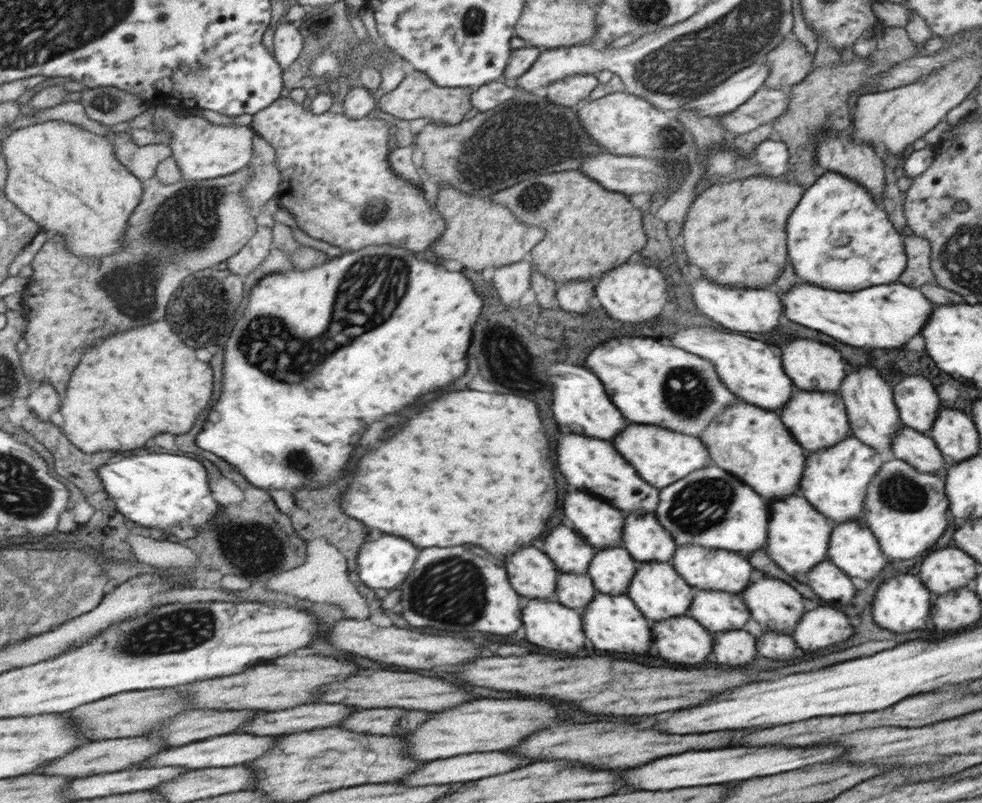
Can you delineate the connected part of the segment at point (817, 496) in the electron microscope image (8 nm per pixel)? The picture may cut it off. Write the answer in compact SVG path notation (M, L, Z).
M856 435L816 452L808 452L798 495L812 503L832 523L862 522L870 481L884 465L884 458Z

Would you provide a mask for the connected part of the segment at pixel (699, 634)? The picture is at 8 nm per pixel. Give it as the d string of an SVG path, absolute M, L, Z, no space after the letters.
M684 615L652 624L654 652L660 650L662 658L684 666L698 666L712 656L713 633L697 619Z

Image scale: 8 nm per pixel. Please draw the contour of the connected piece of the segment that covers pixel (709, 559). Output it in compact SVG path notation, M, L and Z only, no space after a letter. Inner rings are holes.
M683 544L677 547L671 562L690 586L699 590L717 590L718 592L730 592L732 594L742 594L743 590L751 583L752 568L744 556L734 551L720 550L706 546L696 546L695 544Z

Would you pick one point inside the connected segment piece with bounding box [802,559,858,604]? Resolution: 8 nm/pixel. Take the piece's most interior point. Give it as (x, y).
(827, 580)

